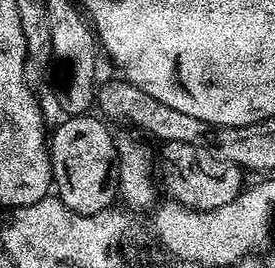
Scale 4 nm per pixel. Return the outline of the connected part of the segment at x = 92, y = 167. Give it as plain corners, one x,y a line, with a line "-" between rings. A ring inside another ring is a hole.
85,114
69,116
51,129
48,153
54,192
78,214
105,212
117,199
120,166
116,158
114,132
107,127
111,128
99,115

